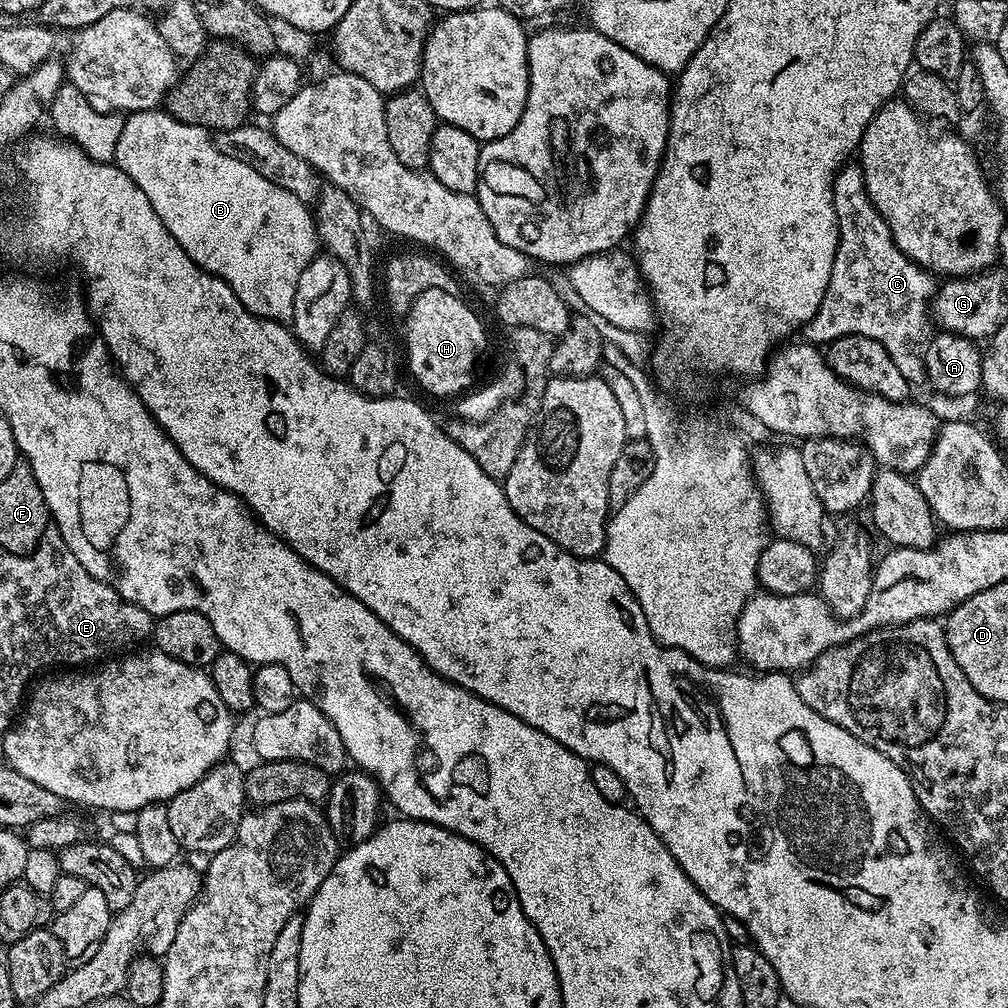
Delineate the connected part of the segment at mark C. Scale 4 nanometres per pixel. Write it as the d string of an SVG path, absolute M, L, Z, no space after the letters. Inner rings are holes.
M845 166L841 168L836 174L836 181L832 184L832 193L834 194L834 210L836 211L836 221L838 222L838 230L840 231L840 241L838 242L838 250L834 258L834 270L830 274L830 286L822 298L822 306L818 310L818 314L814 314L814 318L808 324L804 325L802 329L803 335L808 335L805 336L807 343L817 346L827 346L833 340L837 340L843 336L865 336L866 338L870 338L874 342L881 344L886 350L886 354L890 354L894 366L898 366L898 370L902 370L902 378L906 378L909 385L916 386L919 380L923 381L925 379L924 355L928 350L930 337L934 332L934 324L930 319L930 305L933 296L936 295L937 281L934 279L933 273L929 272L928 269L915 264L913 260L906 258L906 254L902 254L902 250L898 250L898 246L890 234L890 226L886 226L886 222L880 217L878 210L870 202L868 191L864 188L864 174L860 171L859 167L852 166L851 168L851 166Z

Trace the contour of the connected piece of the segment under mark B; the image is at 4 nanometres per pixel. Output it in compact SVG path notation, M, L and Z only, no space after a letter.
M164 110L133 112L124 120L124 128L117 142L114 163L136 183L138 190L142 190L142 194L146 194L146 198L150 198L150 206L154 206L154 214L158 214L158 218L164 223L166 230L170 230L170 234L182 246L185 254L211 276L222 278L222 282L226 282L226 286L230 286L230 290L234 290L234 294L242 302L242 306L246 306L248 312L252 312L261 320L273 320L283 325L287 325L291 321L294 314L294 294L298 286L298 278L318 252L316 222L309 205L298 202L298 198L294 198L294 194L290 194L290 190L282 190L282 186L274 186L274 182L270 182L270 178L262 178L262 174L258 174L258 170L254 170L254 166L246 166L246 162L238 162L238 158L230 158L230 154L222 154L222 150L216 148L215 141L210 137L209 129L199 128L186 122L178 122Z

